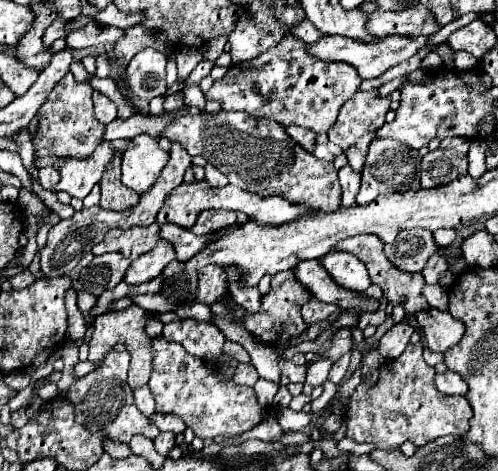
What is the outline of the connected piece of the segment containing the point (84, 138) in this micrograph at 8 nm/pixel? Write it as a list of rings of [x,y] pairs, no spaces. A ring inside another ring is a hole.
[[[71,72],[65,78],[61,78],[61,82],[49,92],[45,104],[41,104],[41,108],[37,110],[39,126],[33,136],[33,146],[35,146],[33,158],[43,158],[43,156],[89,158],[95,152],[95,148],[103,142],[105,124],[95,118],[91,94],[93,88],[89,84],[75,82]]]

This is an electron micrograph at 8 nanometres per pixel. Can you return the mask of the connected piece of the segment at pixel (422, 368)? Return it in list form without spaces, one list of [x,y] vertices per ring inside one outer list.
[[[407,344],[405,352],[389,362],[383,362],[373,374],[363,376],[345,410],[345,438],[369,442],[377,448],[397,450],[403,442],[425,446],[441,436],[465,436],[473,410],[463,396],[445,396],[435,388],[433,368],[423,360],[423,344]]]

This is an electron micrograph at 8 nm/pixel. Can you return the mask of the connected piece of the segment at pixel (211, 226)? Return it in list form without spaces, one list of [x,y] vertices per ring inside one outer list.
[[[203,210],[201,214],[197,214],[197,222],[191,226],[193,232],[197,234],[207,234],[207,232],[215,232],[227,226],[233,226],[237,222],[237,214],[229,212],[229,210]]]

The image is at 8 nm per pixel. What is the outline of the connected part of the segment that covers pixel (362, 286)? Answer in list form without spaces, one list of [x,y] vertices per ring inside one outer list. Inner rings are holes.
[[[329,252],[321,258],[321,264],[329,272],[329,276],[347,290],[357,290],[359,294],[363,294],[371,286],[365,264],[349,252]]]

